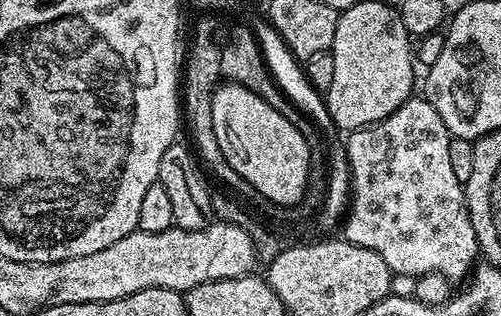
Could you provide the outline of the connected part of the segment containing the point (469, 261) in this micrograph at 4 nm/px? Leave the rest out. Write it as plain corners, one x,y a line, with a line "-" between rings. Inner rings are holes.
412,96
407,99
405,104
401,104
401,108
397,108
397,112
385,116
385,120
375,122
372,126
363,126
360,130
350,131
346,138
345,145
351,165
351,194
349,209
346,211
345,221
341,226
342,237
355,246
369,248
373,252
377,252
377,256
381,256
381,260
385,260
385,264
391,269
392,274
408,274
414,278
420,278
423,274
440,274
452,280
466,279
472,273
473,267
480,257
479,245
477,244
477,236
473,232
471,217
467,211
464,183
457,180
457,175
453,173
449,161
451,133
445,128
441,116
437,116
437,108
433,108
433,104
428,102
426,97

